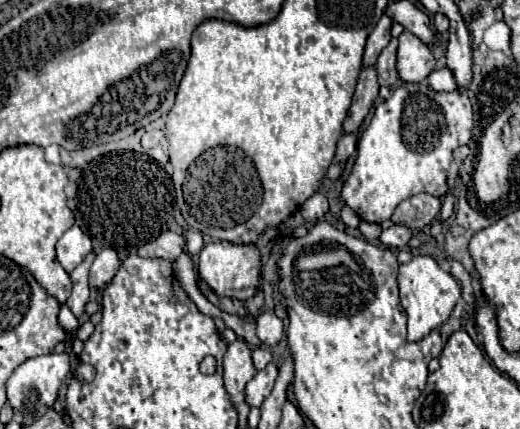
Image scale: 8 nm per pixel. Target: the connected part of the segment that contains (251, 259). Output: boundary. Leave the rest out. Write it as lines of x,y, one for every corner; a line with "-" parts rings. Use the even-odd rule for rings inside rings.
225,240
209,242
199,254
199,276
215,294
247,300
257,292
261,282
261,252
255,244
229,244

